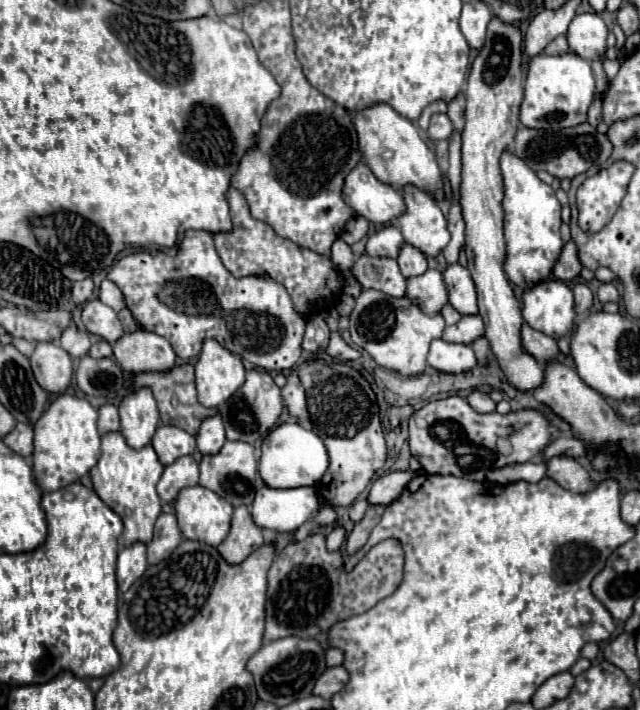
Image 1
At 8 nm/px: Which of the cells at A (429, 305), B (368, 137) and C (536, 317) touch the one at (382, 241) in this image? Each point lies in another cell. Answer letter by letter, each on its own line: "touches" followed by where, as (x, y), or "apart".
A: apart
B: apart
C: apart

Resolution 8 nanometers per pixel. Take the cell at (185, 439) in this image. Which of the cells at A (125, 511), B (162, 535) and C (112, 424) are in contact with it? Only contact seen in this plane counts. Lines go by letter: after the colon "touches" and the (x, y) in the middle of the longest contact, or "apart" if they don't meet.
A: touches (156, 455)
B: apart
C: apart

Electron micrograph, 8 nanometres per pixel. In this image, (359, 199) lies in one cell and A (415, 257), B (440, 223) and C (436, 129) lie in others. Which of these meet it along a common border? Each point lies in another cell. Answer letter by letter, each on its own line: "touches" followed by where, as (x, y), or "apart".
A: apart
B: touches (404, 206)
C: apart

